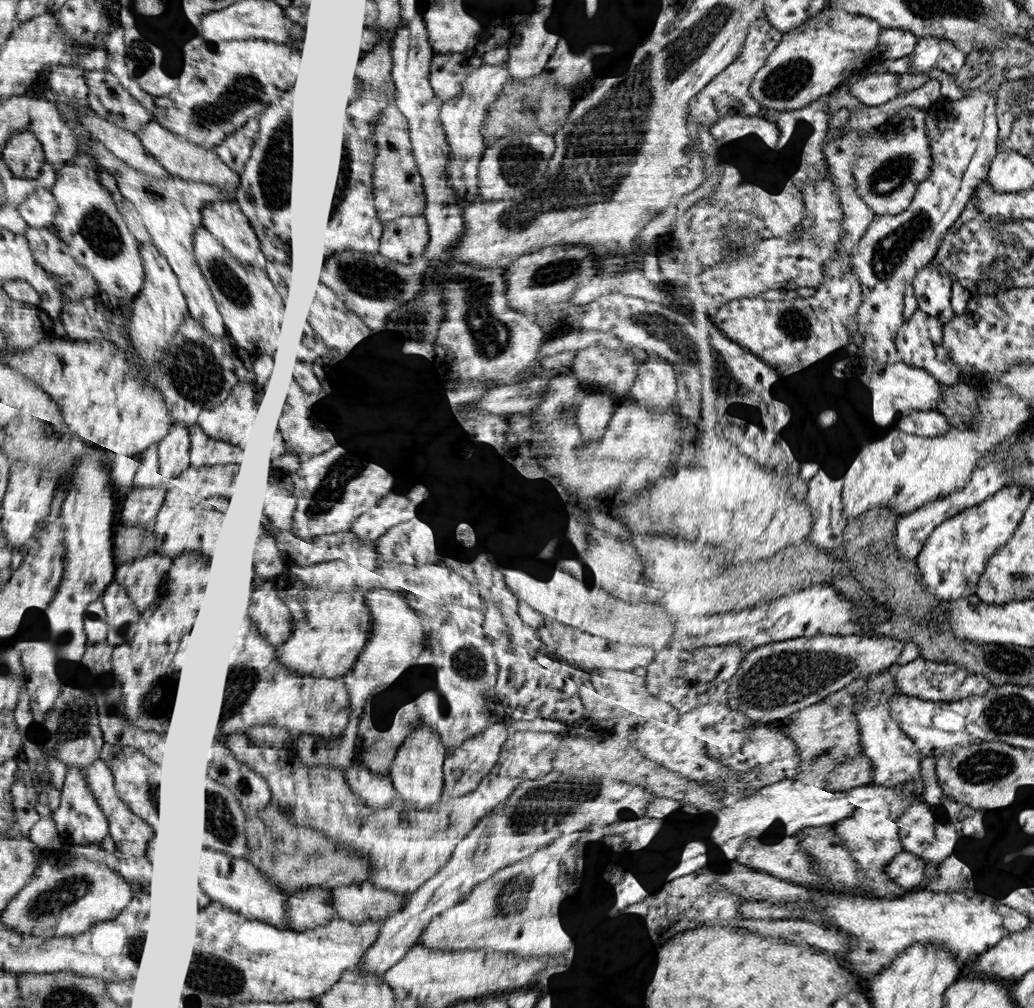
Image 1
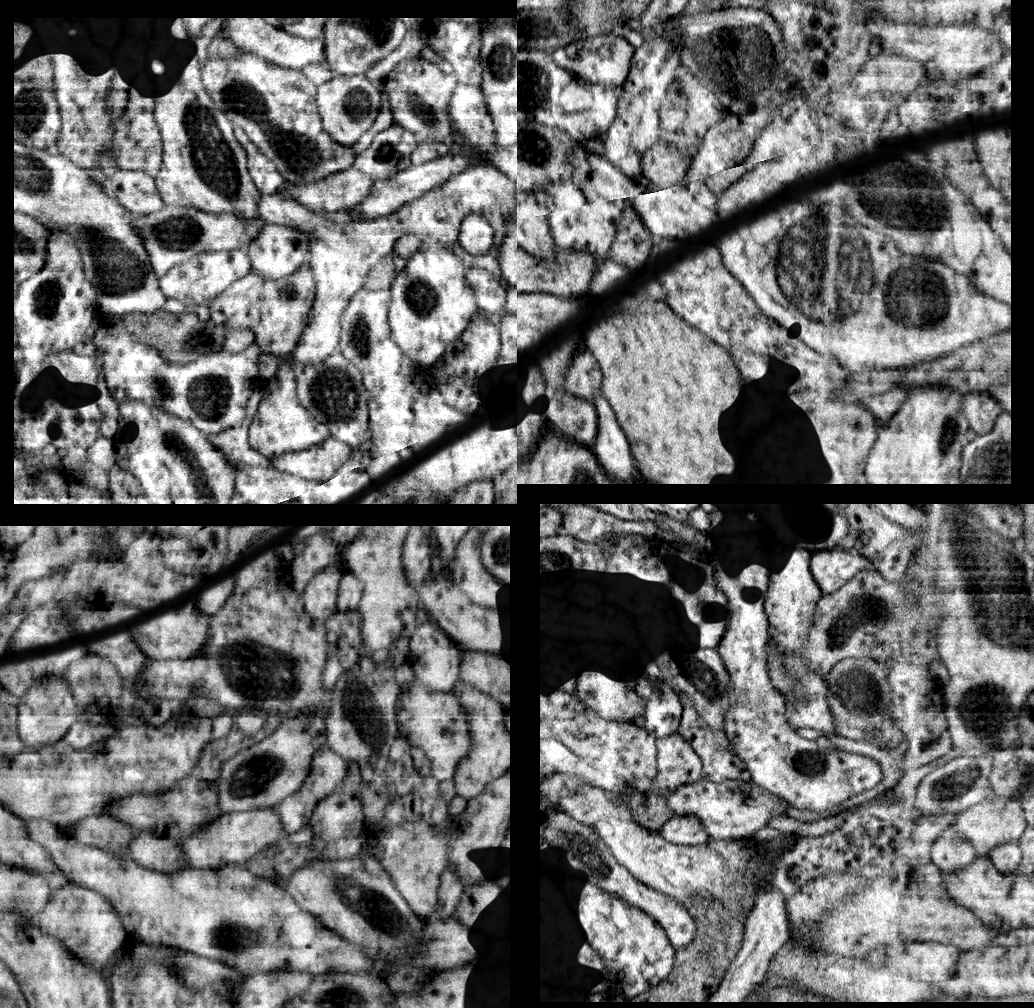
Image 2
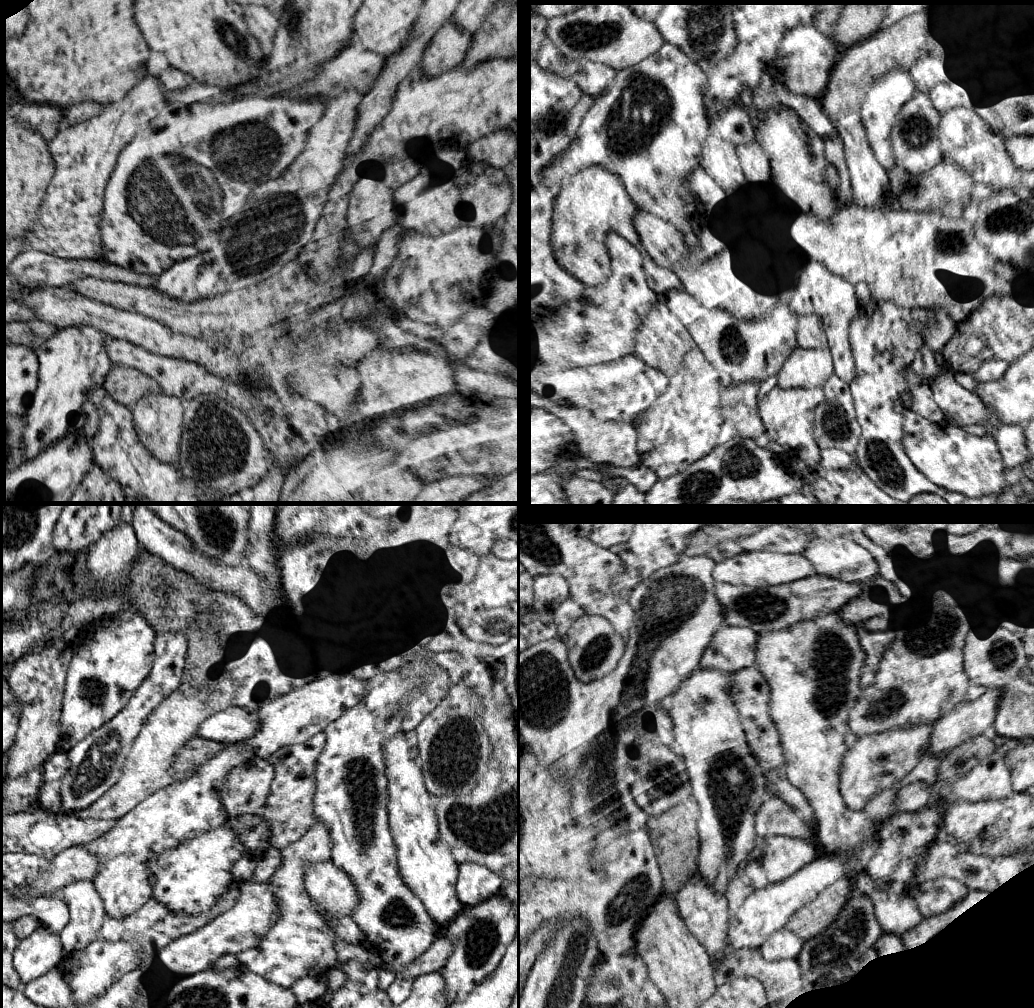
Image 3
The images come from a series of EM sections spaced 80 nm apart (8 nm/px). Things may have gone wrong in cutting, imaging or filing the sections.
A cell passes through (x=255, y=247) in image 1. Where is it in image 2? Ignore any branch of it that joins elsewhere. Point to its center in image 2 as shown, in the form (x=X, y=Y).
(x=281, y=250)

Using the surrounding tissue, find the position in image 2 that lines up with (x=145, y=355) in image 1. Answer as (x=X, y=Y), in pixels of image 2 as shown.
(x=395, y=399)

